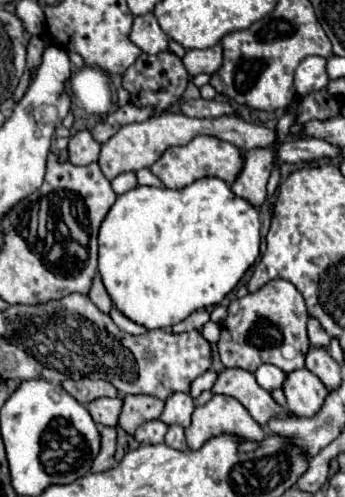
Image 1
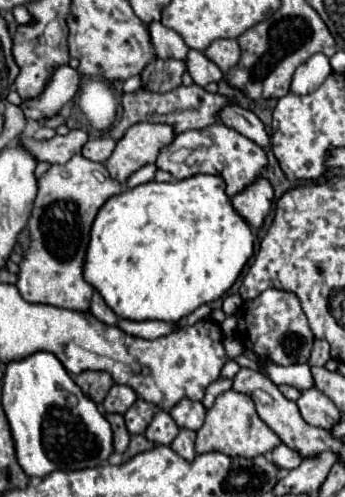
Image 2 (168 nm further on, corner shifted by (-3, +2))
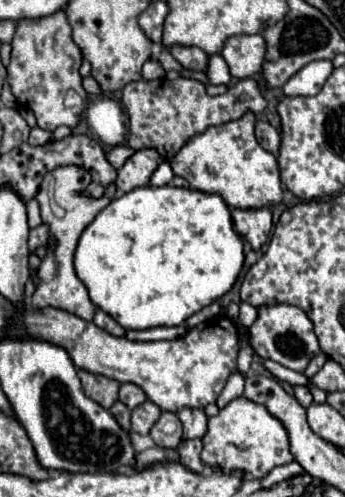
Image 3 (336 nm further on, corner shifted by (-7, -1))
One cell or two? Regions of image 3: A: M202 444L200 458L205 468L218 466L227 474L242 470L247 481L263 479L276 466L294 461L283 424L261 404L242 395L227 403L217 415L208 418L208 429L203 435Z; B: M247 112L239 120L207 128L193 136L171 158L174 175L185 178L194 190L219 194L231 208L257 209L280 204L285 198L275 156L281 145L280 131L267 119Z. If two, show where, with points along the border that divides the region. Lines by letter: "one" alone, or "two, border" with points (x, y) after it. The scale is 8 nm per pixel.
A: one
B: two, border (257, 118), (253, 126), (255, 139), (274, 156)

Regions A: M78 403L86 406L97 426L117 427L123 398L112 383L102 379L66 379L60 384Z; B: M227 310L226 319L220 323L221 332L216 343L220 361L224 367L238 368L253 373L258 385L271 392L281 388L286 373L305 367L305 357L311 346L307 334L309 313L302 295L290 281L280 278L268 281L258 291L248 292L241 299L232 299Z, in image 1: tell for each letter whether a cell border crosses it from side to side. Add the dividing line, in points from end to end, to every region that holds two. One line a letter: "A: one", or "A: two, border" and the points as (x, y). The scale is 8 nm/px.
A: two, border (119, 395), (95, 398), (85, 405)
B: two, border (254, 373), (265, 363), (274, 364), (285, 373)

